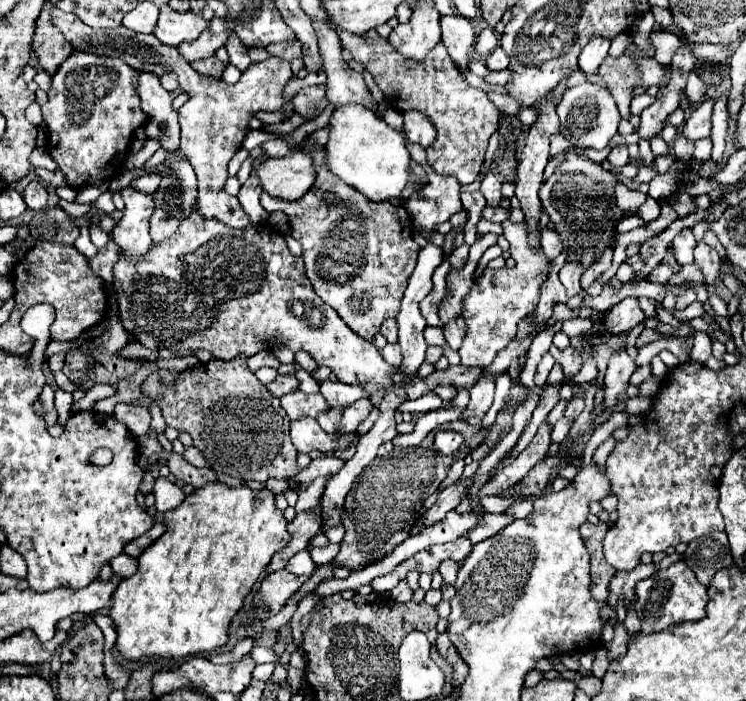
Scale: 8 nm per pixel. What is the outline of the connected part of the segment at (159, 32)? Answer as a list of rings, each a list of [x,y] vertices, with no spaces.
[[[170,5],[160,7],[160,19],[154,35],[166,43],[166,45],[178,45],[182,41],[198,39],[202,31],[208,29],[208,21],[202,15],[196,15],[192,11],[178,13],[170,9]]]

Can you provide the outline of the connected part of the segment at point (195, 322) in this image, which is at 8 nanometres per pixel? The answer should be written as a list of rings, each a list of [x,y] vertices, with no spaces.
[[[196,201],[174,237],[158,245],[152,243],[142,257],[120,253],[114,265],[114,289],[124,329],[148,349],[206,349],[216,359],[230,361],[240,353],[250,357],[256,349],[264,349],[264,341],[274,341],[292,351],[308,351],[318,365],[330,367],[342,383],[360,385],[368,393],[382,393],[392,385],[390,373],[396,367],[388,365],[370,341],[354,335],[336,311],[312,291],[304,277],[302,259],[288,251],[284,235],[270,223],[250,225],[244,231],[232,229],[218,219],[202,217]]]

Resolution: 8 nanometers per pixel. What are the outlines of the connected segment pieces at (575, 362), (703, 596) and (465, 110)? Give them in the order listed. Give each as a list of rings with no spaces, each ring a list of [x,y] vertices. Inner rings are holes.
[[[550,347],[550,353],[552,353],[552,357],[564,367],[564,375],[566,375],[566,377],[574,377],[574,375],[580,371],[580,367],[582,367],[582,357],[580,357],[578,351],[576,351],[576,359],[566,359],[564,353],[560,353],[556,347]]]
[[[678,561],[668,569],[656,571],[656,575],[636,583],[634,591],[636,591],[636,613],[642,621],[644,635],[664,631],[668,627],[686,621],[700,621],[706,617],[706,603],[708,603],[706,587],[696,579],[694,571],[684,561]]]
[[[374,29],[364,35],[352,35],[350,31],[340,31],[338,37],[342,45],[352,53],[358,63],[364,63],[364,69],[374,75],[376,85],[382,89],[386,103],[396,111],[422,111],[428,115],[436,127],[436,139],[426,149],[428,165],[438,175],[454,175],[460,185],[474,183],[480,167],[484,163],[484,153],[488,147],[490,135],[498,129],[500,113],[488,101],[482,89],[470,87],[460,71],[454,67],[446,47],[438,43],[426,57],[426,61],[410,61],[396,53],[388,39],[380,37]]]

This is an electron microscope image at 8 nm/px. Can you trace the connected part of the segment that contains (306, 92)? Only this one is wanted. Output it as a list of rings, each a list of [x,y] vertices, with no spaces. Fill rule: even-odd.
[[[314,85],[314,87],[304,87],[292,97],[292,107],[296,107],[296,113],[312,117],[316,111],[316,105],[326,97],[326,87],[324,85]]]

